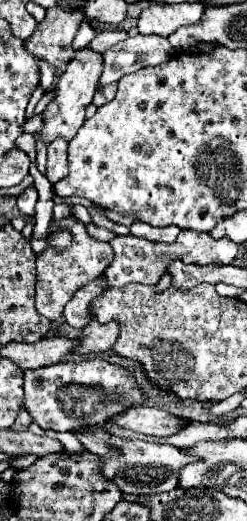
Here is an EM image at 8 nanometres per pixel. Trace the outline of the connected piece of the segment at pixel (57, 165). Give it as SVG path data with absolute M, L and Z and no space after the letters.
M59 137L59 141L53 141L49 145L49 159L47 159L47 179L51 183L61 181L67 175L67 141L63 141L63 137Z

